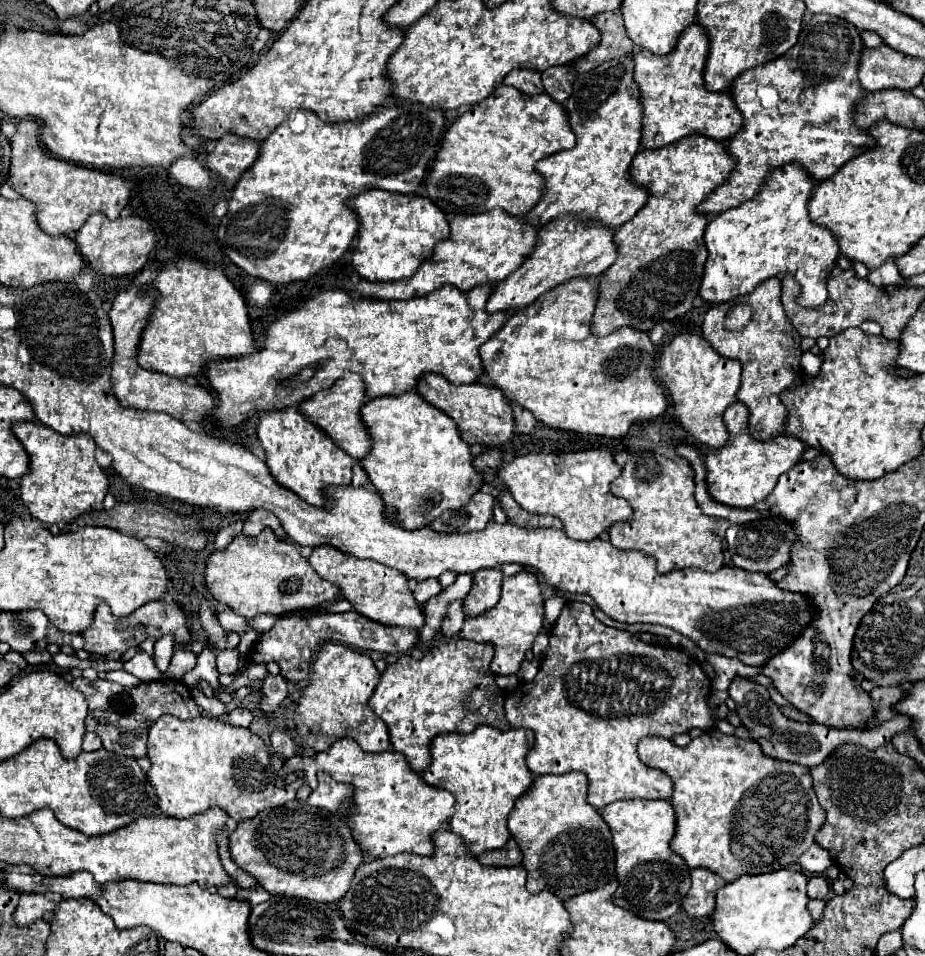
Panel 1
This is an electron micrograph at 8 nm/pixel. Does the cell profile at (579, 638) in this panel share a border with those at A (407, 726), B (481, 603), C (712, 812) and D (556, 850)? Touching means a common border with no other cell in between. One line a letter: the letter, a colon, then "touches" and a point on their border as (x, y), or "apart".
A: touches (504, 711)
B: apart
C: touches (653, 767)
D: touches (586, 786)

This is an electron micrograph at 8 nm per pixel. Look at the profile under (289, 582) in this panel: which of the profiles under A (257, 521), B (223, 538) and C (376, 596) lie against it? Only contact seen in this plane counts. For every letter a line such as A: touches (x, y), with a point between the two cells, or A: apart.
A: touches (272, 533)
B: touches (229, 543)
C: touches (322, 578)

